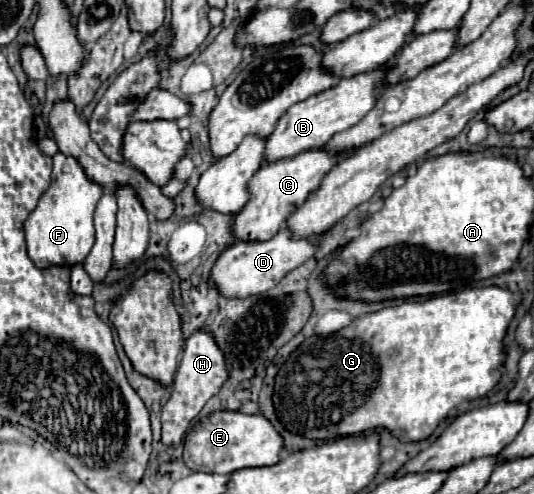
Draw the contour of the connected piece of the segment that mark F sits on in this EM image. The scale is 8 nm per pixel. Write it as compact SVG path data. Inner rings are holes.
M56 153L52 159L52 183L24 223L28 255L42 269L50 265L82 263L94 243L94 209L104 195L104 187L88 179L76 157Z

